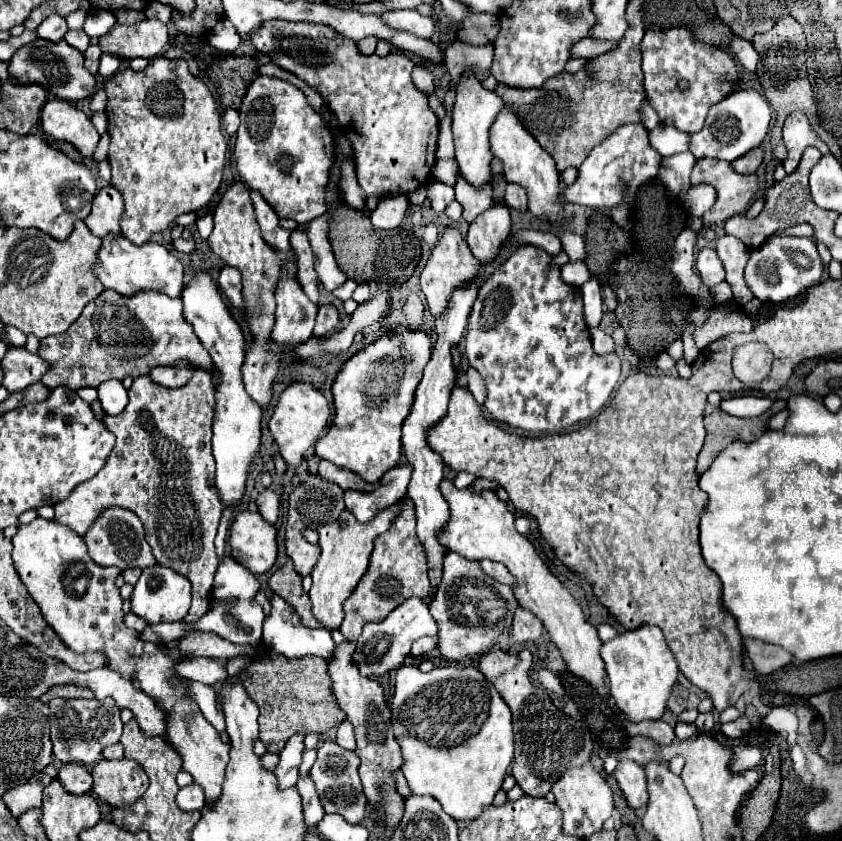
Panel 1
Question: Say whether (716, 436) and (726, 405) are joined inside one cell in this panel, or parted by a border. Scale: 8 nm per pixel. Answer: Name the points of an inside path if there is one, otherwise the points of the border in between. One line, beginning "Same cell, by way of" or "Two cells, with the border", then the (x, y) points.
Two cells, with the border (720, 408), (731, 416), (756, 418), (766, 414), (776, 404), (776, 400)

